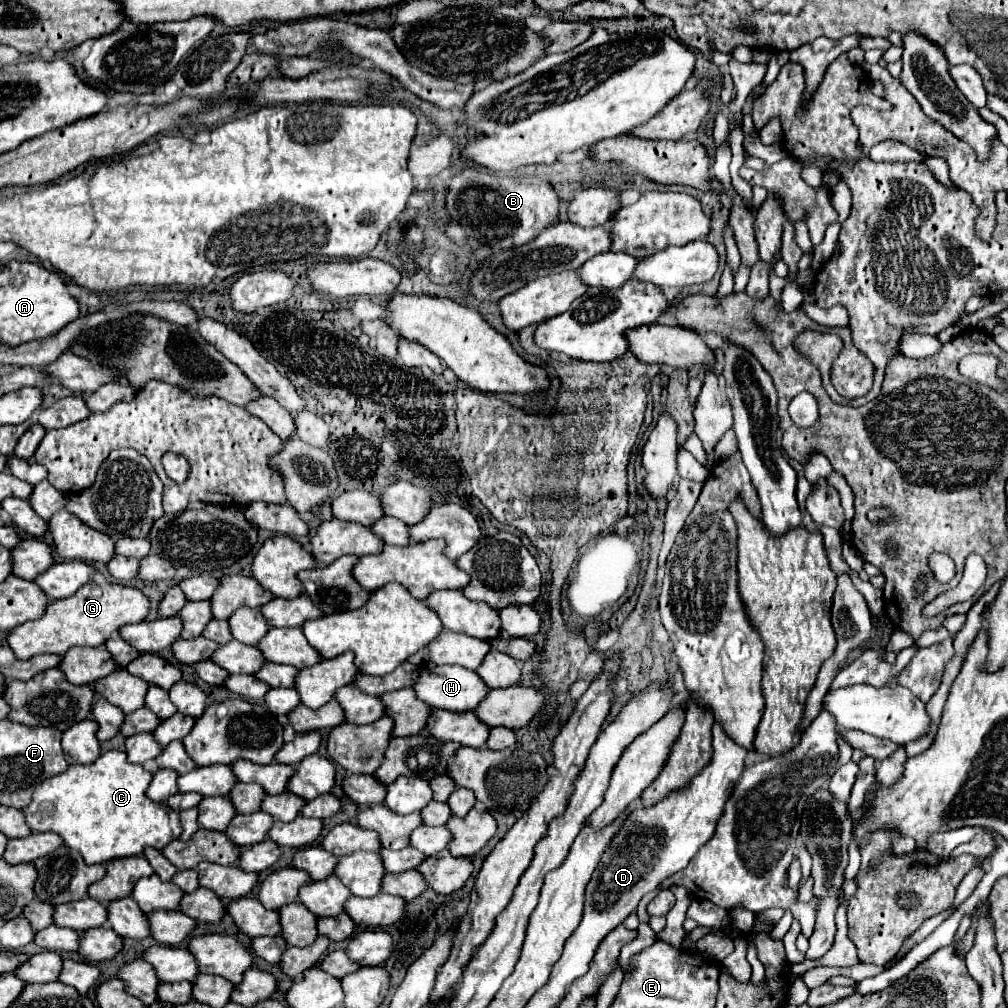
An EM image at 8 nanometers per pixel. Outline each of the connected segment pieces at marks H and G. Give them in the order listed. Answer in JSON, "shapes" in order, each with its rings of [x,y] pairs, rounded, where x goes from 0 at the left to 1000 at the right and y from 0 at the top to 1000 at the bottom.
{"shapes":[[[[458,661],[421,663],[409,683],[413,692],[425,700],[452,706],[470,704],[484,687],[474,669]]],[[[105,577],[105,581],[83,579],[73,591],[50,597],[38,615],[24,617],[10,625],[8,641],[20,655],[38,649],[62,649],[69,641],[101,641],[119,621],[141,617],[147,609],[147,601],[147,593],[135,583],[111,577]]]]}

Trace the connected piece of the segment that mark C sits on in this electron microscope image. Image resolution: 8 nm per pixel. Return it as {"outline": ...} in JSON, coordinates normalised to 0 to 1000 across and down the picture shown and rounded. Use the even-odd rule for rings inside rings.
{"outline":[[[109,744],[91,758],[73,758],[67,760],[65,766],[42,774],[42,778],[38,778],[38,782],[34,784],[32,796],[28,798],[24,812],[32,823],[56,825],[63,833],[63,839],[81,847],[85,857],[103,857],[111,851],[141,847],[145,839],[161,843],[169,833],[177,831],[181,823],[177,819],[177,806],[167,802],[167,798],[163,802],[163,798],[145,792],[145,782],[149,774],[151,768],[137,758],[129,758],[125,754],[125,746]]]}

